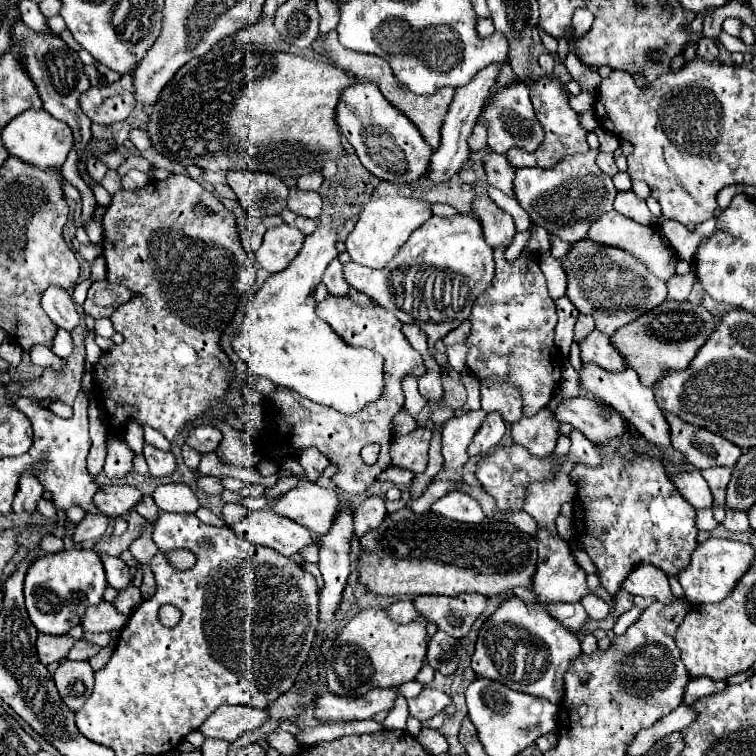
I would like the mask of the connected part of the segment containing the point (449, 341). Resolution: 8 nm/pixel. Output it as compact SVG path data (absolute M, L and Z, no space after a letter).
M462 322L458 328L454 328L452 332L448 332L448 336L444 336L444 346L452 346L452 344L458 344L458 342L464 342L468 338L468 332L470 332L470 322Z

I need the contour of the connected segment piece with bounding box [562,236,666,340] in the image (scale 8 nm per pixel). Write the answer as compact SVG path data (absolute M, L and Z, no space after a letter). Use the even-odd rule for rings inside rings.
M588 236L570 246L562 266L568 276L566 296L582 314L592 316L596 330L610 336L610 340L618 328L630 324L666 300L666 282L658 276L652 276L652 272L648 272L648 268L644 268L636 256L628 256L628 252L620 248L592 244Z

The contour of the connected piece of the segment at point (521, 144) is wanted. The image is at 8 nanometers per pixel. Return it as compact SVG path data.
M516 82L508 88L500 88L500 92L496 92L488 102L484 118L488 122L488 146L498 154L506 154L510 148L522 148L534 152L536 148L540 148L544 140L544 130L534 114L528 88L522 82Z

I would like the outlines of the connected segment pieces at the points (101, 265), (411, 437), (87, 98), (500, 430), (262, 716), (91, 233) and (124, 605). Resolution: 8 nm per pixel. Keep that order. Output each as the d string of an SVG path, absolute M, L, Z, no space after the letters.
M98 256L94 262L92 262L92 274L90 278L96 282L96 280L104 280L106 278L106 262L104 257Z
M416 428L414 432L406 436L394 438L392 448L390 448L392 464L406 468L414 474L424 472L428 464L428 442L430 442L428 428Z
M132 74L120 76L106 88L90 88L80 96L82 112L96 124L114 124L128 118L134 108Z
M490 412L486 416L486 420L482 422L480 430L476 432L470 448L468 448L468 454L470 456L484 456L488 454L490 450L494 450L498 446L498 442L502 440L506 432L506 422L504 418L498 414L498 412Z
M220 706L202 726L200 732L206 738L222 738L234 742L244 732L260 728L268 720L268 708L248 708L248 706Z
M93 214L91 215L91 218L89 222L83 226L85 229L90 241L92 243L101 243L103 238L104 238L104 230L103 230L103 225L102 222L97 221L94 219Z
M128 586L126 590L120 590L118 598L114 600L116 608L120 608L118 612L124 612L124 614L130 614L138 604L142 602L142 596L140 596L140 590L136 586Z

